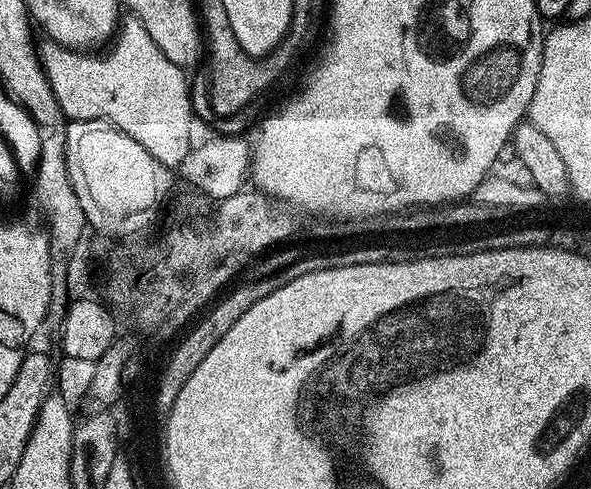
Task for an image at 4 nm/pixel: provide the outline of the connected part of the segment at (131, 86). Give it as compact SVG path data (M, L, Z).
M123 19L112 43L101 54L46 42L38 48L38 57L67 121L107 120L136 138L163 169L181 169L192 147L190 127L194 124L187 73L164 58L139 20Z

